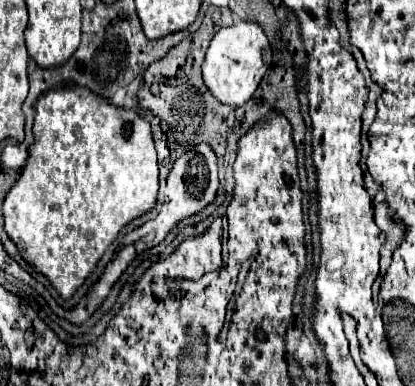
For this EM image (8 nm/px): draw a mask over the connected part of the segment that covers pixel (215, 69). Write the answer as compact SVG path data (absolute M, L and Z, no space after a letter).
M240 21L232 27L222 27L210 47L206 51L206 59L202 63L202 77L210 93L224 105L240 107L244 105L254 91L258 89L264 73L268 71L268 63L264 59L264 49L268 47L268 37L260 25L252 21Z

